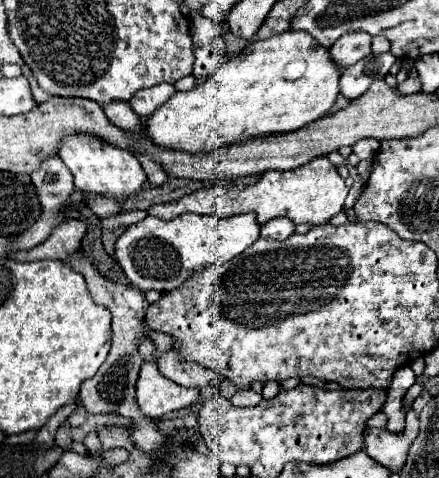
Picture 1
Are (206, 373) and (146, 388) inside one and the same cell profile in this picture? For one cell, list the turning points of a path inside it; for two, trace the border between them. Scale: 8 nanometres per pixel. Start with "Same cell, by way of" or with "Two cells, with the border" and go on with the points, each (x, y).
Two cells, with the border (157, 359), (158, 368), (166, 378), (188, 388), (199, 389)

